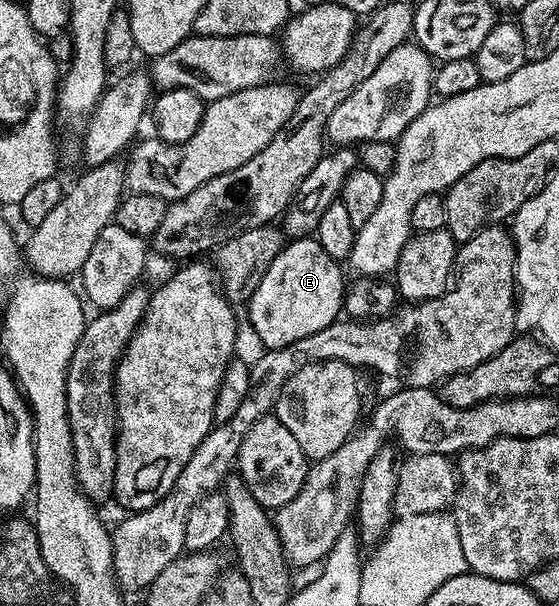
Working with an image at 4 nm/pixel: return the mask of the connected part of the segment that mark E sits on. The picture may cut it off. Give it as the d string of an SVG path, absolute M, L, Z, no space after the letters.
M315 236L289 240L272 260L252 296L246 302L248 321L264 349L290 347L314 331L330 327L344 308L346 280L341 262L336 261L316 242Z

